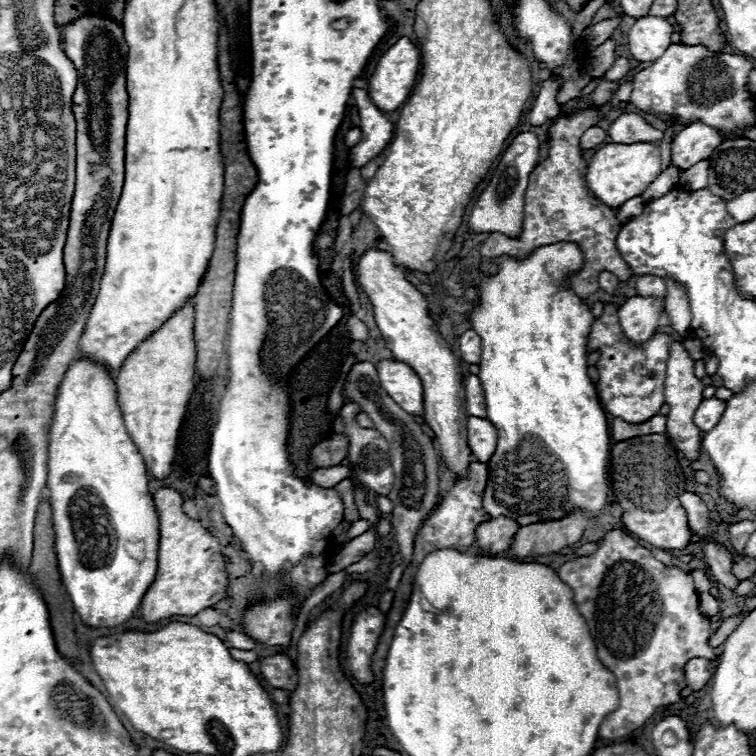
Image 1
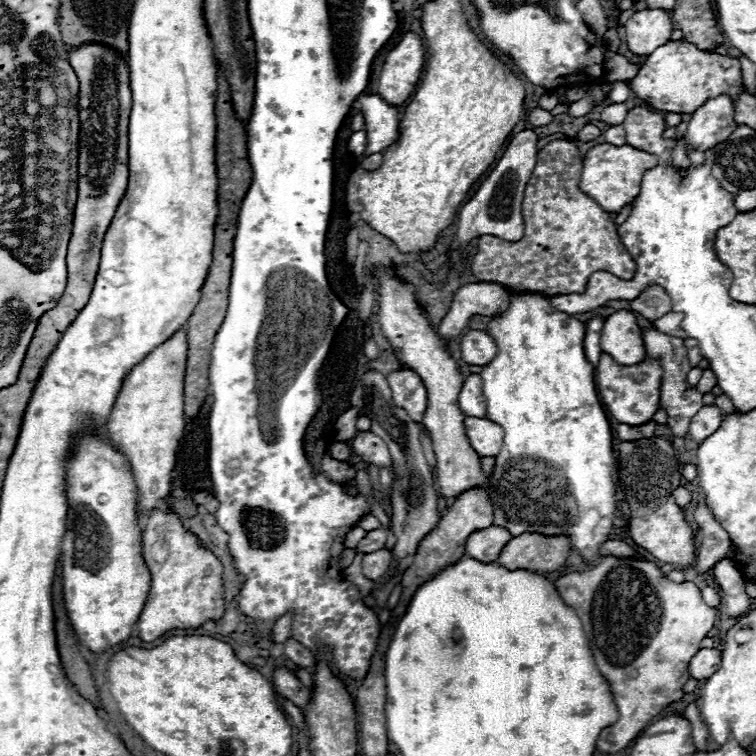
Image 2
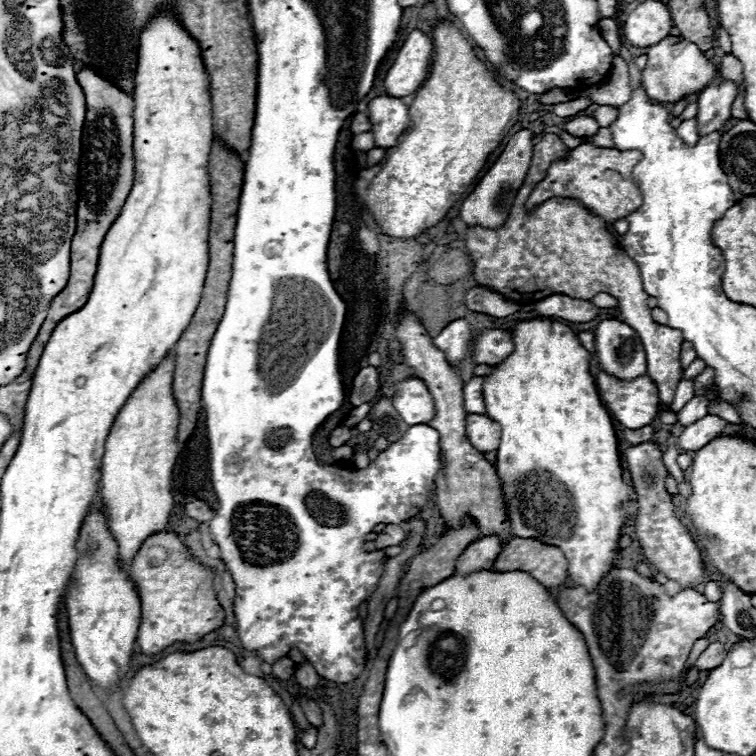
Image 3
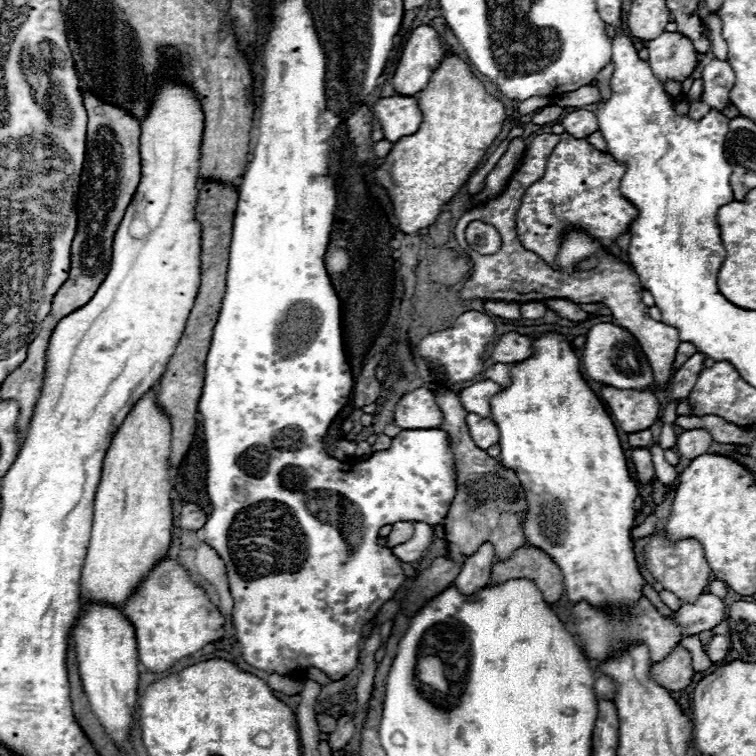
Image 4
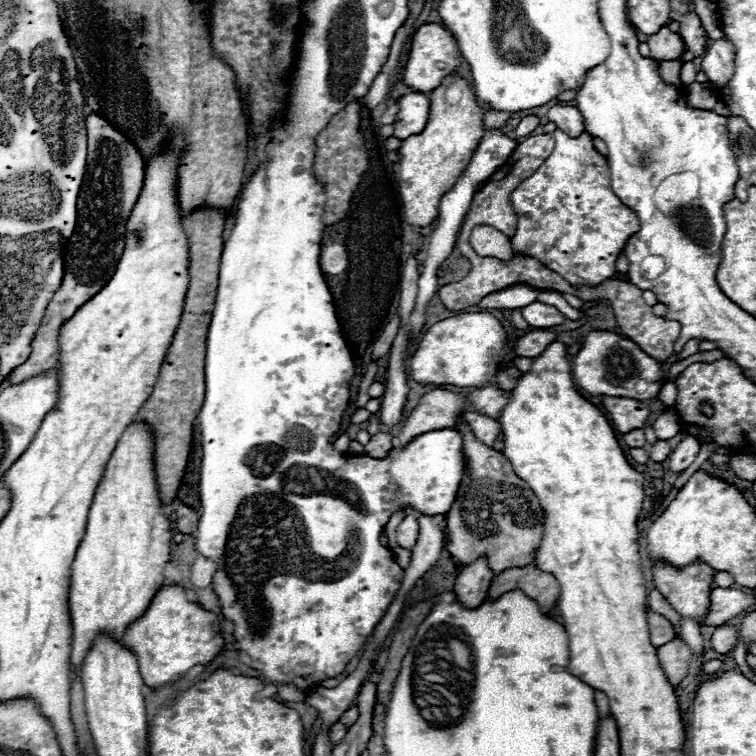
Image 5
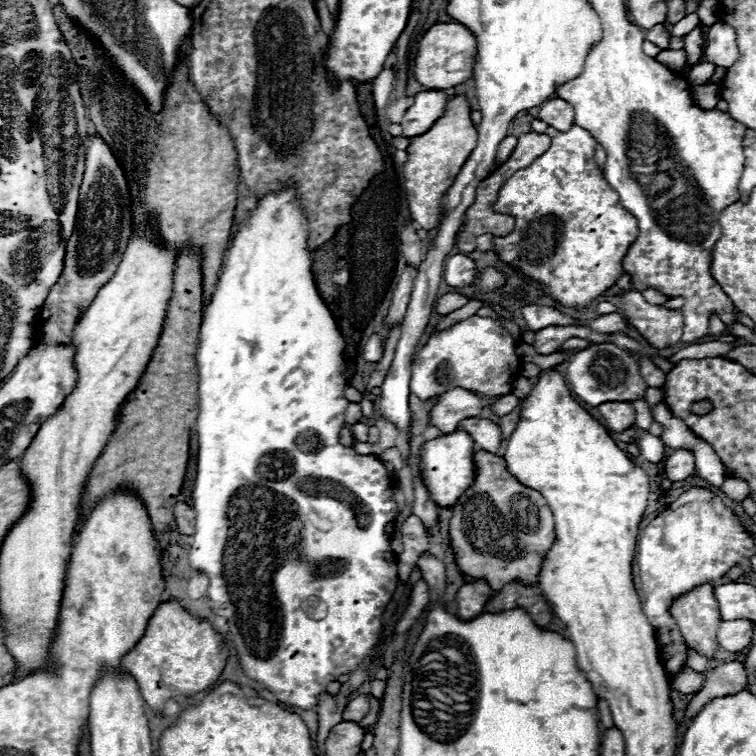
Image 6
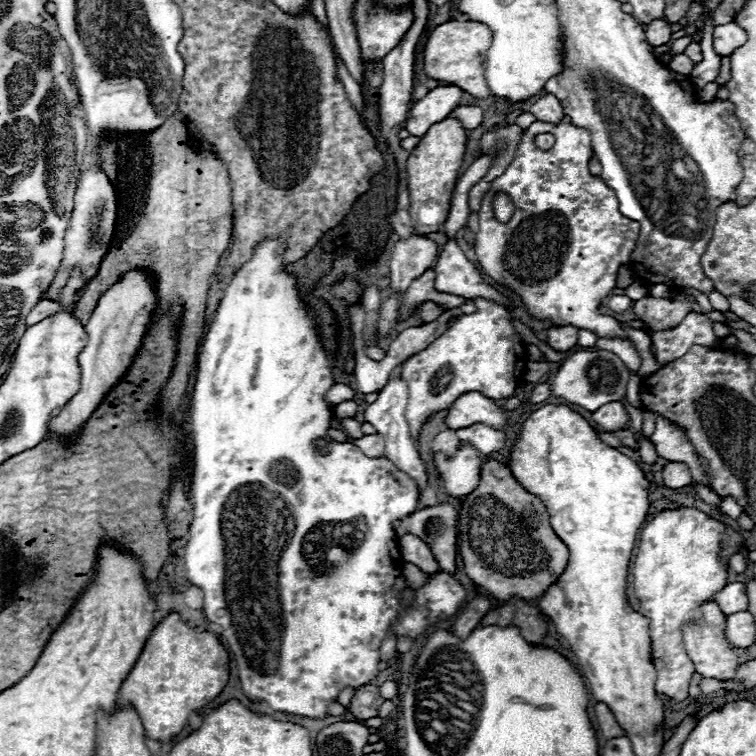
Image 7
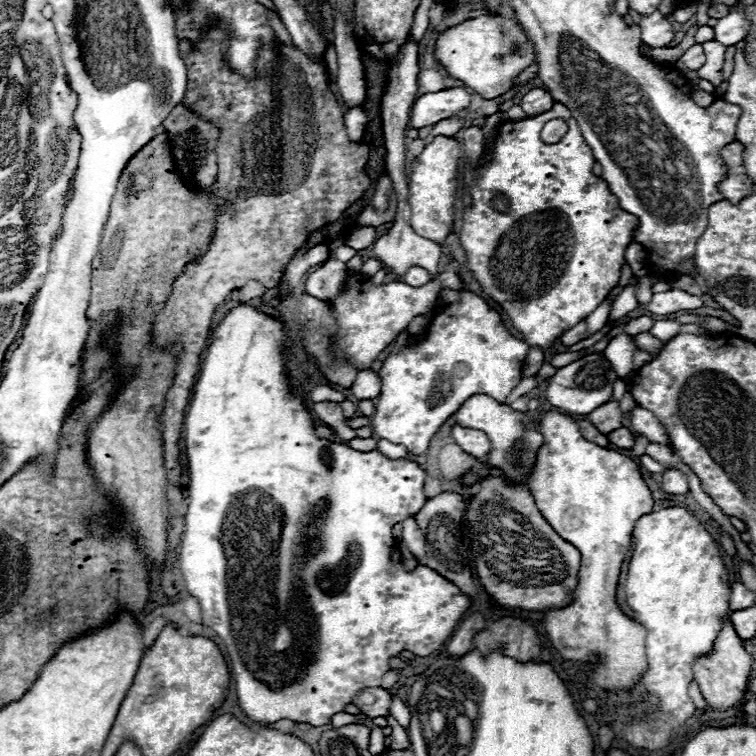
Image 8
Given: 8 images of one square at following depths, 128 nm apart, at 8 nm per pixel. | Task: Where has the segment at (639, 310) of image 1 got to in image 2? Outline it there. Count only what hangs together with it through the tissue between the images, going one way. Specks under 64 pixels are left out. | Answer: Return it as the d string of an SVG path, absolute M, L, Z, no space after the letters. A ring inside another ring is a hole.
M620 310L608 316L602 328L600 348L602 352L610 354L616 364L640 364L640 360L646 358L646 348L636 316L628 310Z

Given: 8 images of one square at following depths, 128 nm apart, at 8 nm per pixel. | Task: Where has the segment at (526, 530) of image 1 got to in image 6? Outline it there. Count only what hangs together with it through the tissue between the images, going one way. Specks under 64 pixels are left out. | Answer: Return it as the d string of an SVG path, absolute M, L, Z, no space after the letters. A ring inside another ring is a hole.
M512 582L504 586L502 592L494 594L484 610L492 614L500 614L504 610L514 610L514 608L526 610L534 620L534 624L540 628L546 628L552 620L552 608L546 602L546 598L540 594L540 588L538 586L528 588L518 582Z

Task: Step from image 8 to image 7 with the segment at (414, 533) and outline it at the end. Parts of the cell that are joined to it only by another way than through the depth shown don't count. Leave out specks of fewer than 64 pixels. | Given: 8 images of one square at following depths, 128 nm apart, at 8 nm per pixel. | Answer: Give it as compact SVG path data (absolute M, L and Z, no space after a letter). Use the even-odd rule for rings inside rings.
M404 534L404 536L398 538L398 544L400 544L402 558L406 562L416 564L424 574L436 574L440 570L438 564L434 562L434 556L432 556L430 548L420 538L416 538L412 534Z

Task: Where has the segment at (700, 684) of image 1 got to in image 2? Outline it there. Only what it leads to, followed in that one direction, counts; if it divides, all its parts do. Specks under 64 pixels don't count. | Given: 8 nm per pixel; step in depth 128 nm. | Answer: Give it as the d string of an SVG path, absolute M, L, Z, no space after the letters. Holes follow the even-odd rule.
M702 648L696 652L696 656L690 660L690 676L696 680L704 680L720 668L720 656L722 652L718 648Z

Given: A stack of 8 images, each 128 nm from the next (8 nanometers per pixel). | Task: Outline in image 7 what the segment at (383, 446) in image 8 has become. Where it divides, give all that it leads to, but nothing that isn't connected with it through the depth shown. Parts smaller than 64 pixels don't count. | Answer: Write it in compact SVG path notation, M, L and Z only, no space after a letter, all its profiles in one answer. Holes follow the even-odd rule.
M396 376L396 378L390 378L388 384L378 392L378 400L374 404L370 404L364 412L364 422L372 424L376 428L378 434L384 436L384 456L394 462L400 470L404 470L408 476L412 476L416 482L418 482L418 488L422 490L428 482L428 472L426 472L426 466L424 462L420 460L418 456L418 450L416 450L416 444L412 442L410 434L408 434L408 422L404 418L404 408L406 408L406 398L408 398L408 388L406 384Z

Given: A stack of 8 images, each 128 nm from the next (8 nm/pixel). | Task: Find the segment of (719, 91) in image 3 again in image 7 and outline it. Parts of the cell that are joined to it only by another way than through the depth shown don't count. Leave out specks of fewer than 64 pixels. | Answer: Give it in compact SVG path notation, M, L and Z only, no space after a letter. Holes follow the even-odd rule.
M726 22L714 28L714 50L720 56L732 54L740 44L744 44L748 34L736 22Z

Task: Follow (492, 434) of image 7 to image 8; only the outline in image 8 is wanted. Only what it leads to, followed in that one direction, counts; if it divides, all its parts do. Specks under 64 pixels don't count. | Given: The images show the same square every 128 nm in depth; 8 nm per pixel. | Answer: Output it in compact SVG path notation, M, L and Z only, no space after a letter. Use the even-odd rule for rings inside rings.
M456 424L452 428L452 438L464 452L468 452L474 458L484 458L490 450L488 436L480 430L474 430L474 428L464 428L464 426Z

